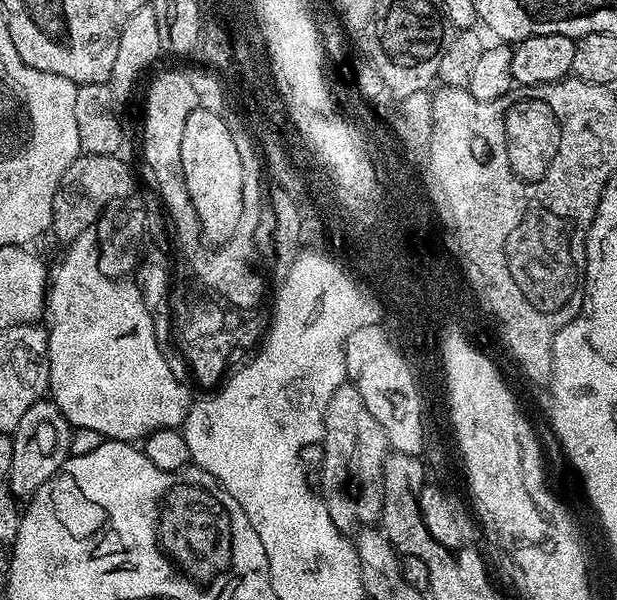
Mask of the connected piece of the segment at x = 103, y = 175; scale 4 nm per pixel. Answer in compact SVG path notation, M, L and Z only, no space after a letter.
M81 154L70 164L70 167L63 173L62 180L59 181L59 186L54 194L54 207L52 212L52 225L50 227L51 233L63 244L71 244L87 233L95 221L101 219L101 214L105 206L114 199L129 199L131 196L134 180L130 172L129 166L122 161L121 157L117 155L107 154L106 156L98 156L97 154Z

